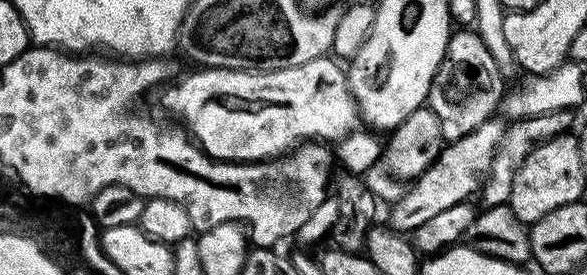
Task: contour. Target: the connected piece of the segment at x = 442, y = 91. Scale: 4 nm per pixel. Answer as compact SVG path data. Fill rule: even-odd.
M461 27L450 32L445 54L429 88L427 107L439 119L446 142L452 143L490 120L496 109L498 112L506 89L506 78L501 76L483 39L472 28Z

